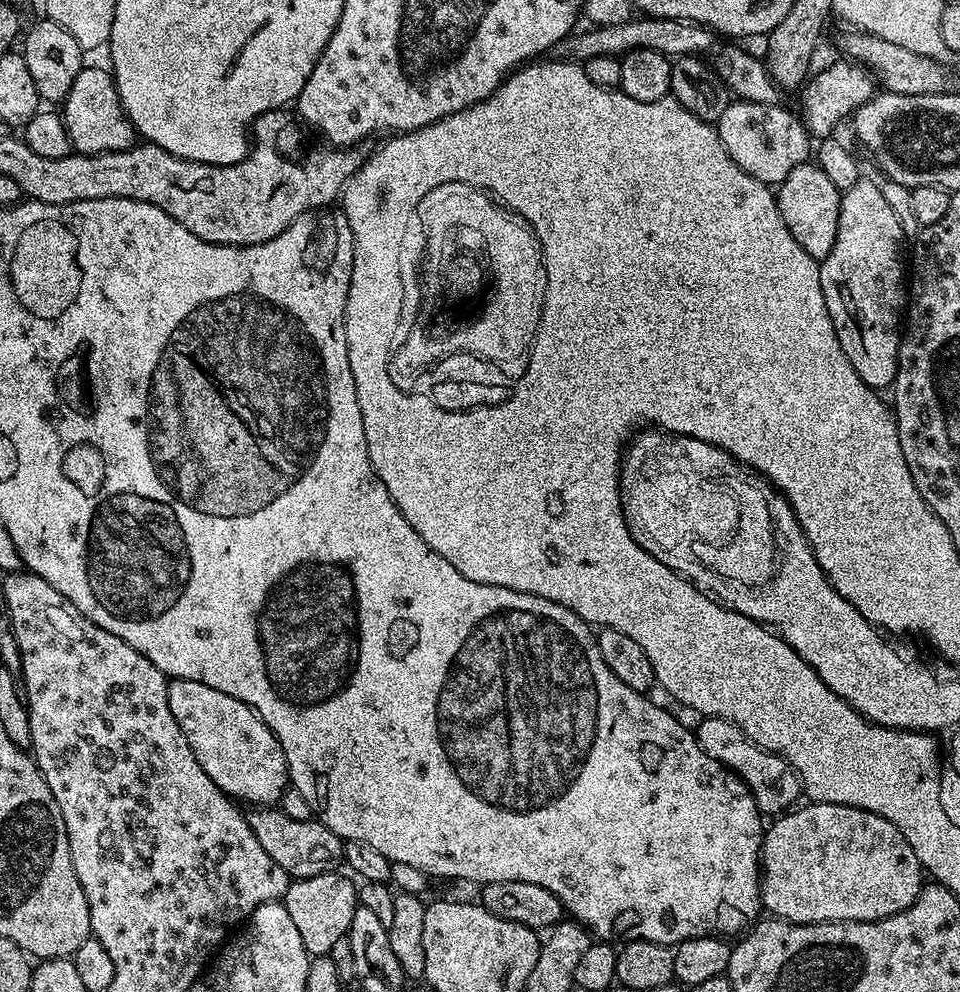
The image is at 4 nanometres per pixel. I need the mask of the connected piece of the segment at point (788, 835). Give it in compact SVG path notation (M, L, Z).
M815 802L805 803L805 808L800 808L801 806L793 807L791 810L775 817L767 825L764 834L764 844L760 847L760 903L762 905L763 911L767 913L769 917L778 920L788 920L791 924L832 924L836 920L881 920L887 916L893 916L898 914L902 910L906 910L913 902L918 898L922 887L922 881L920 881L920 876L922 877L922 869L920 863L918 862L918 854L914 854L914 850L910 846L910 842L906 842L906 838L898 830L898 826L894 826L886 818L882 818L878 814L873 812L867 812L861 808L855 808L854 806L842 806L841 804L817 804Z

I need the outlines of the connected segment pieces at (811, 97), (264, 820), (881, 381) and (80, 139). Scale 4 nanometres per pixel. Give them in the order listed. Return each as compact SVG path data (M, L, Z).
M840 58L837 64L822 69L815 76L816 73L798 92L798 95L800 95L798 112L804 121L805 128L808 129L808 135L813 138L833 135L837 131L836 127L844 119L845 123L857 108L861 108L878 92L878 84L872 73L867 68L847 58Z
M256 806L247 813L250 830L254 830L254 838L258 838L262 850L270 854L272 861L292 880L314 878L314 874L326 874L337 871L344 864L345 841L340 839L334 830L321 824L319 819L299 820L290 818L279 807Z
M862 178L840 197L838 234L830 254L820 265L820 289L834 326L834 334L842 346L842 354L854 366L854 374L877 390L891 389L898 370L898 350L902 335L902 317L906 312L906 237L894 206L886 202L879 183Z
M85 66L80 69L78 78L74 78L74 86L70 86L70 94L66 94L62 101L62 115L66 132L70 134L70 142L79 155L121 152L137 143L138 133L122 106L116 82L107 67Z

